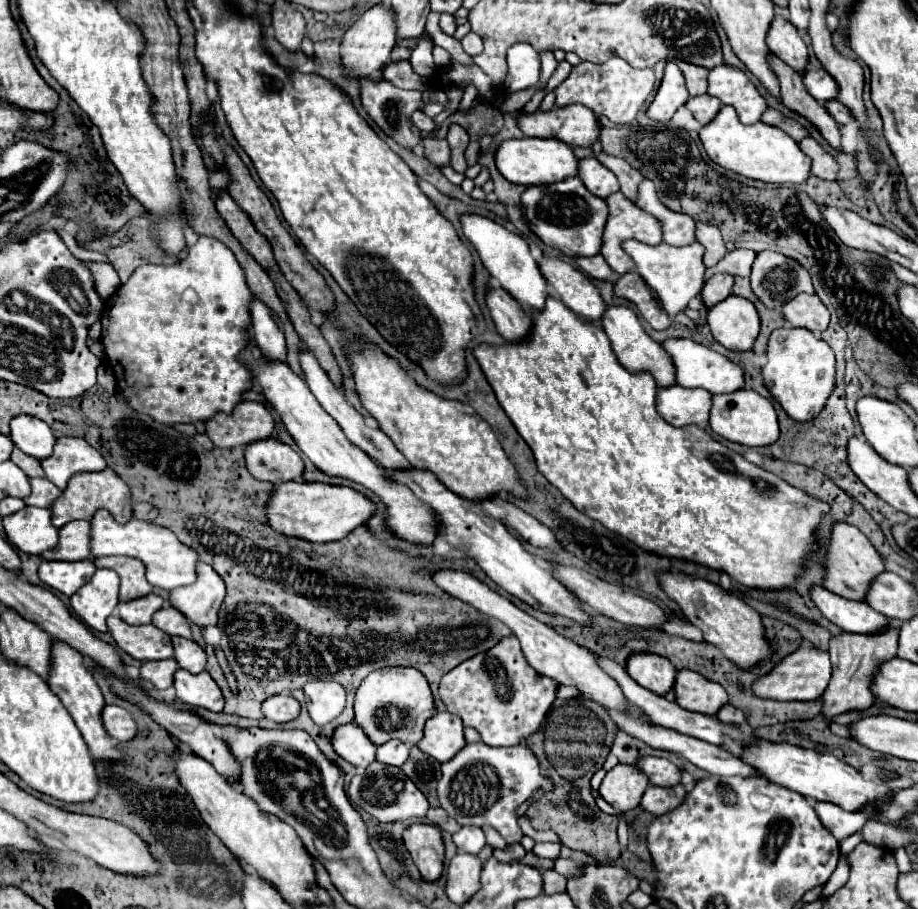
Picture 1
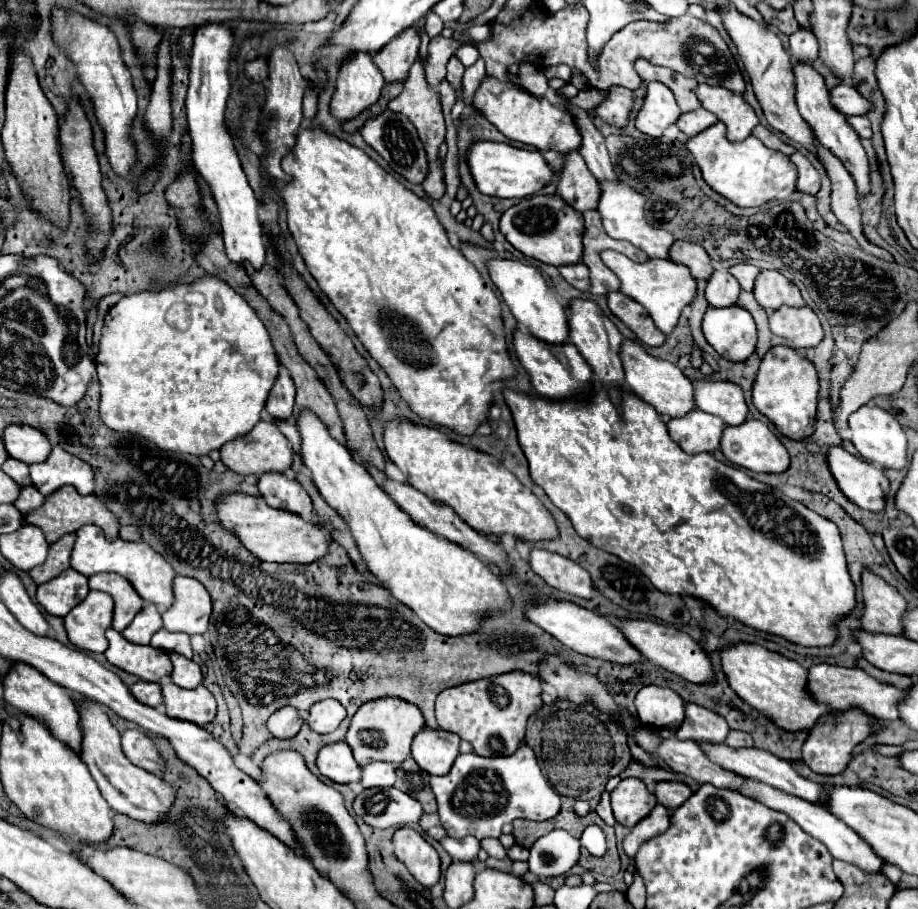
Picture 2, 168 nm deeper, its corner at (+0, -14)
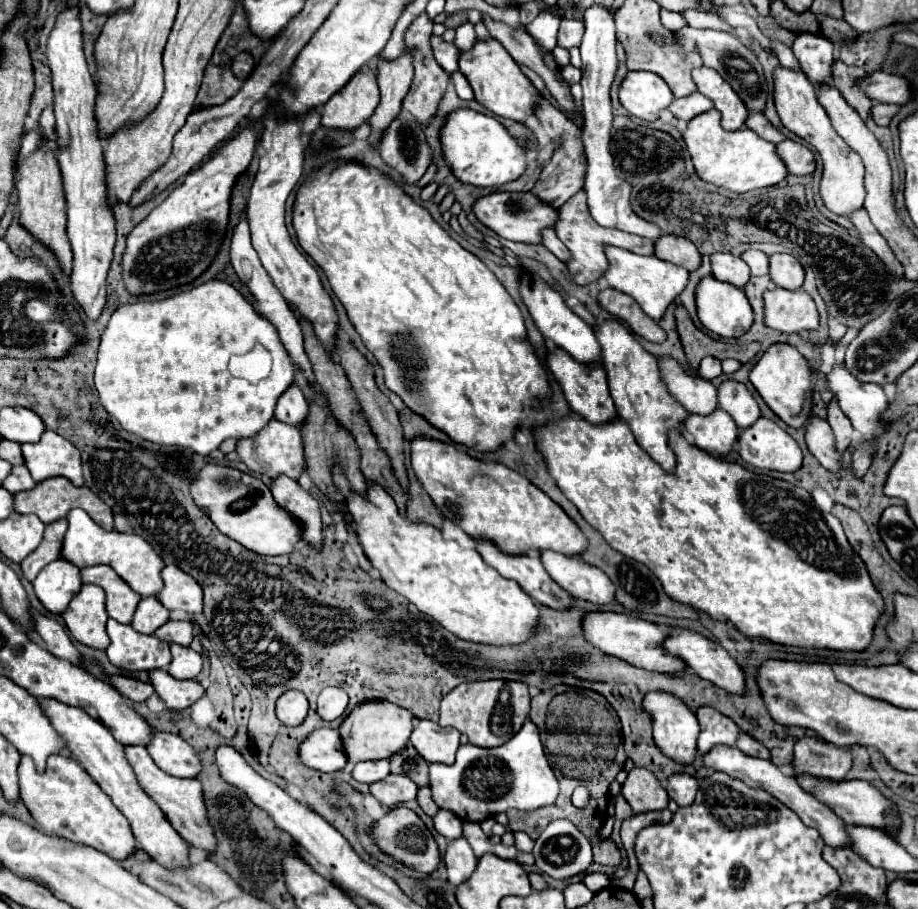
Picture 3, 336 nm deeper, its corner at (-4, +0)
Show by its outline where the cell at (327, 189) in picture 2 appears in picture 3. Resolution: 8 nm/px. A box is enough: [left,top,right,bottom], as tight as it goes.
[293,160,549,452]

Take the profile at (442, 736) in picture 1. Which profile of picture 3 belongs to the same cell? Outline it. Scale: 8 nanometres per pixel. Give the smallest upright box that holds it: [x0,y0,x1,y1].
[411,720,459,764]

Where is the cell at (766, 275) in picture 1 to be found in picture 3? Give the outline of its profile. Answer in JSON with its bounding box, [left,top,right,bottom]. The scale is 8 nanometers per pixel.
[769,254,803,290]

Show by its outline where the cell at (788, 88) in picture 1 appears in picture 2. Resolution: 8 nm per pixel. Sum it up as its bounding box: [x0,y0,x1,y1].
[819,146,893,262]

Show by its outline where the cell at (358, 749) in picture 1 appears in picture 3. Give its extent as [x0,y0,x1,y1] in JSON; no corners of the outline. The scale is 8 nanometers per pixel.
[299,728,349,772]

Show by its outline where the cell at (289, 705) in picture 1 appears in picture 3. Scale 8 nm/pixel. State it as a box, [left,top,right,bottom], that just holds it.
[275,690,309,726]

